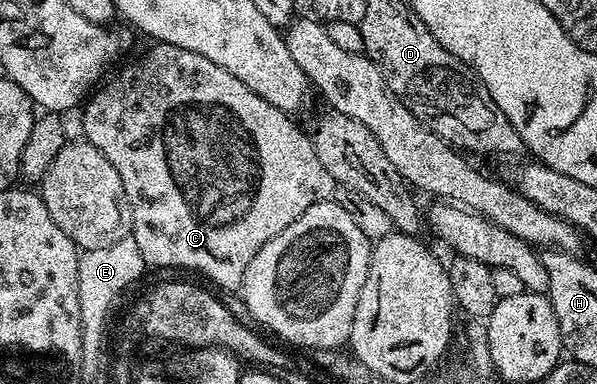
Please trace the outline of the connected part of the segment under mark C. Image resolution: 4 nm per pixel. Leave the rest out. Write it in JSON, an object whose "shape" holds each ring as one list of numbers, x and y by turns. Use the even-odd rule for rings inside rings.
{"shape":[[154,42,152,46,146,55,141,55,134,63,127,64,110,83,102,82,88,96,81,111,81,129,84,138,88,139,91,145,95,145,95,149,99,149,103,157,111,161,111,165,115,165,115,173,119,173,119,181,123,181,123,189,127,193,133,218,131,238,135,241,135,245,139,245,139,253,143,253,146,264,150,268,186,267,189,271,198,271,199,274,206,275,217,287,237,291,244,284,247,265,251,265,251,257,255,257,255,253,259,253,259,249,263,249,263,245,267,245,271,237,283,233,283,229,287,229,291,221,307,213,311,205,332,200,335,186,333,178,331,173,327,173,327,169,323,169,313,148,312,138,306,132,304,135,289,120,292,118,286,112,263,101,259,93,247,89,247,85,243,85,239,77,231,77,227,69,215,65,215,61,207,61,207,57,199,53,191,53,191,49,179,49,179,45,158,42]]}

